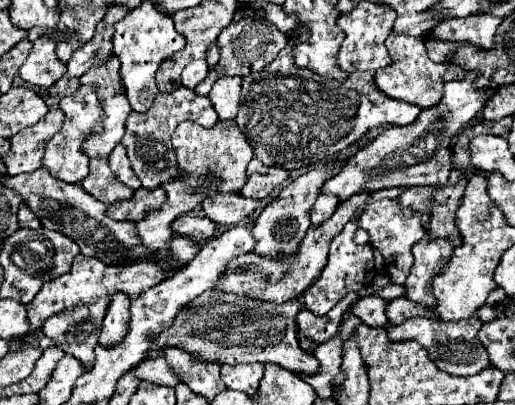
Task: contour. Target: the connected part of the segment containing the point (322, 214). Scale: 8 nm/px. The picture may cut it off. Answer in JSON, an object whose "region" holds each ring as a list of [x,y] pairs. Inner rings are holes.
{"region":[[[321,194],[311,208],[311,224],[319,224],[319,222],[325,222],[327,218],[331,218],[331,214],[339,206],[339,202],[341,202],[341,198],[337,198],[335,194]]]}

